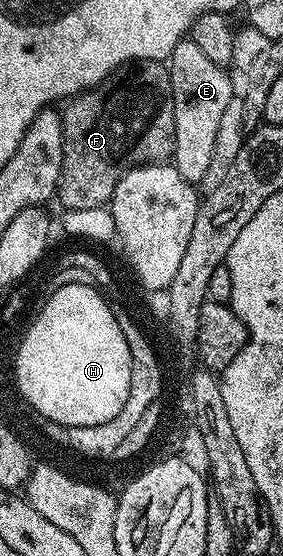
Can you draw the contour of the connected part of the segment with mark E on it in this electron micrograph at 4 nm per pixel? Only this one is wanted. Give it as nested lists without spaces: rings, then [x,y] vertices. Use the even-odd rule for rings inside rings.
[[[189,40],[181,41],[173,48],[169,59],[173,84],[173,116],[175,117],[175,152],[173,165],[185,181],[197,184],[213,161],[213,144],[217,144],[217,128],[221,128],[221,116],[229,108],[233,91],[231,78],[224,67],[213,64],[202,54],[201,48]]]

